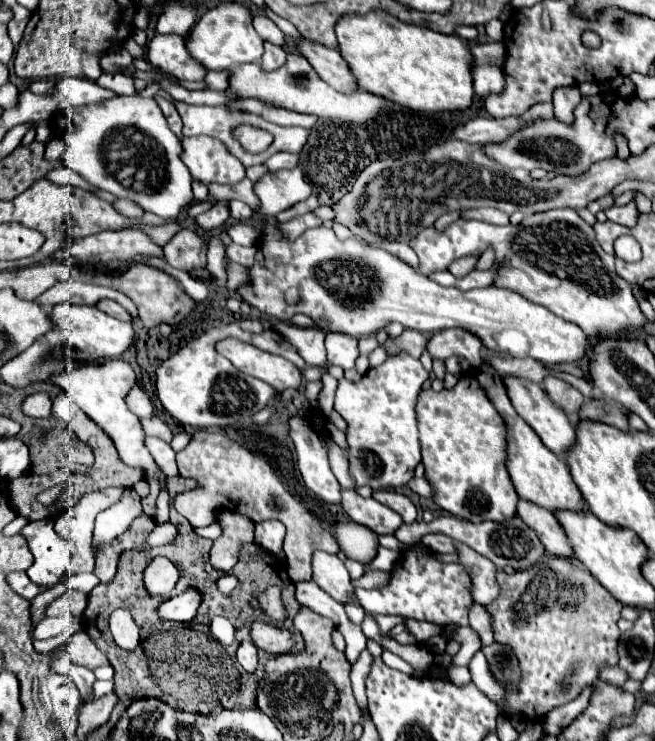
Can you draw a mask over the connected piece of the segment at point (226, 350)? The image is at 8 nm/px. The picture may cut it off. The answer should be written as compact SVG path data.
M228 337L224 341L218 341L216 351L224 355L236 369L266 381L278 391L298 389L302 383L300 371L292 363L288 363L278 355L260 351L258 347L248 345L240 339Z

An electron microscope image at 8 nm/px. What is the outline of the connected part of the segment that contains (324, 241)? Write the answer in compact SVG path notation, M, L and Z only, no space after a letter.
M268 225L262 231L262 241L258 245L258 253L254 257L254 265L250 267L252 281L240 289L240 295L246 303L256 307L262 315L290 321L294 313L308 315L316 327L324 331L346 333L352 337L372 335L382 329L390 321L402 323L406 329L416 329L420 333L436 333L452 327L460 327L472 335L476 335L486 349L496 353L504 353L510 357L532 357L546 365L562 365L562 363L580 363L586 361L590 355L590 339L584 335L580 327L568 323L566 319L548 313L546 307L524 299L520 293L504 287L484 287L484 289L470 289L460 291L456 287L442 287L430 281L426 275L390 255L384 249L370 247L356 239L340 241L336 239L334 231L328 227L316 227L302 233L296 241L288 243L282 241L282 235L276 231L274 225Z

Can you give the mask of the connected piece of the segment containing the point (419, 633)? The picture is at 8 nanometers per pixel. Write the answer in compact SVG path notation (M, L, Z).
M404 617L404 625L406 625L406 629L418 639L418 643L426 643L430 637L440 635L440 631L442 631L442 627L438 627L438 625L420 623L420 621L410 619L410 617Z

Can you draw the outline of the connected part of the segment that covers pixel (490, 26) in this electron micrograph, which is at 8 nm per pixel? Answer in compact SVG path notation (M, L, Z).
M498 19L490 21L486 24L486 34L492 41L502 41L504 38L504 24L500 23Z

